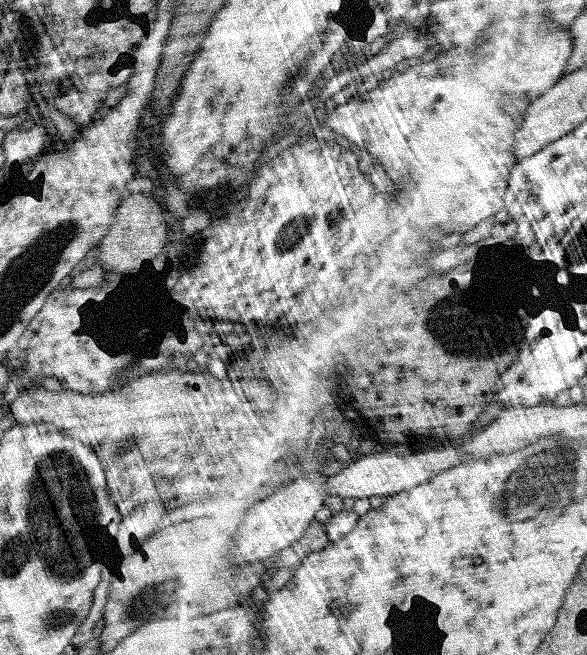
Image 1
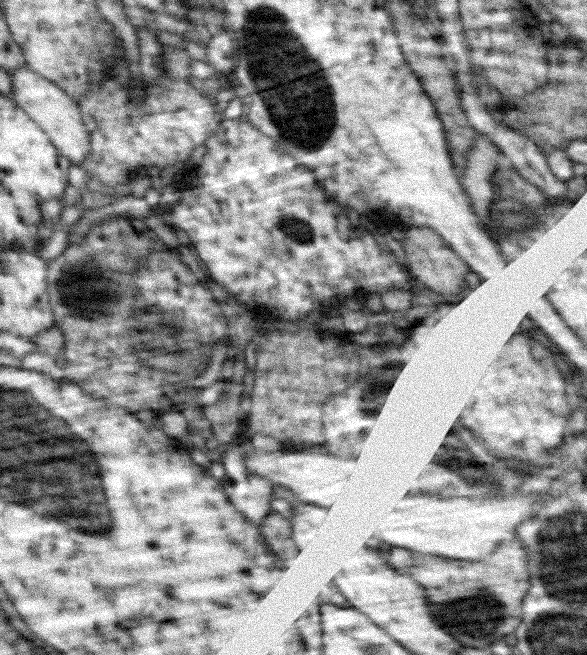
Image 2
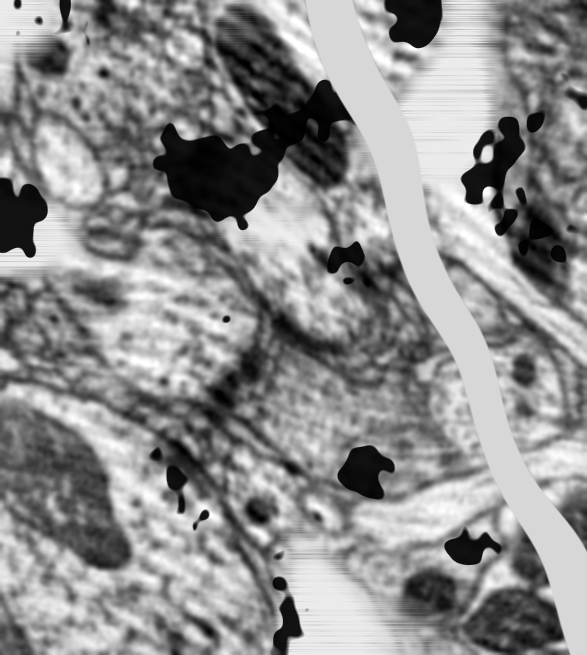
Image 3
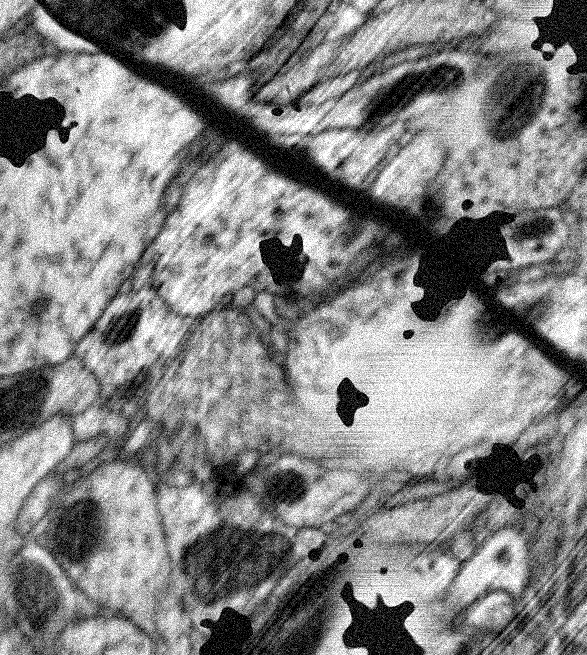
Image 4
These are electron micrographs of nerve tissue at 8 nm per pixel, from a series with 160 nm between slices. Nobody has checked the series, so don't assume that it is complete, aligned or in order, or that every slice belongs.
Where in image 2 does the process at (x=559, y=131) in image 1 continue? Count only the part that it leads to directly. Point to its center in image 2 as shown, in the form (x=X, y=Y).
(x=40, y=99)

